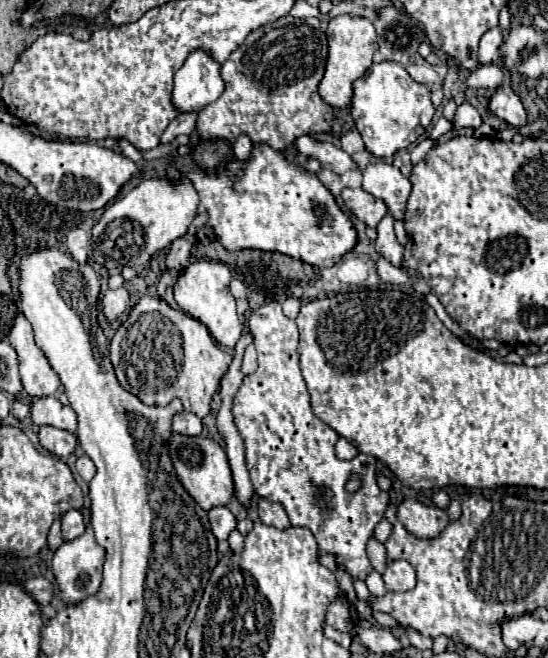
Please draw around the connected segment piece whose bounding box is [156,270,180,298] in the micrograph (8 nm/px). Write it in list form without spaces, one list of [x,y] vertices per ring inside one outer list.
[[[167,270],[160,276],[156,285],[159,297],[162,298],[165,295],[166,290],[174,286],[174,282],[176,282],[179,275],[180,271],[178,270]]]

